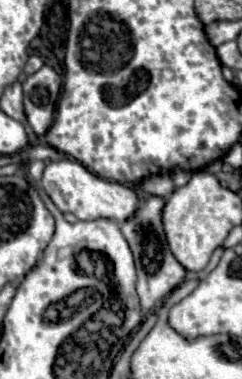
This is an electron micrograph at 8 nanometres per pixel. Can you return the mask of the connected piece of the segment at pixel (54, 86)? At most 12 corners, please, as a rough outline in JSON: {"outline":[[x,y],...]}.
{"outline":[[42,66],[22,84],[26,120],[38,136],[52,122],[60,76]]}

